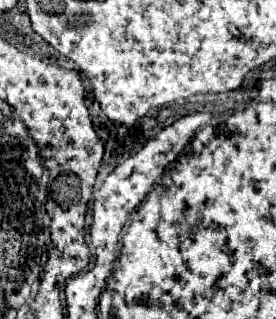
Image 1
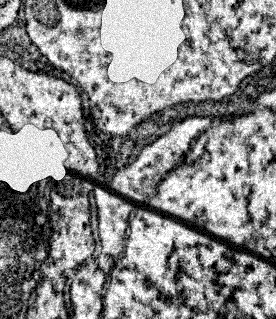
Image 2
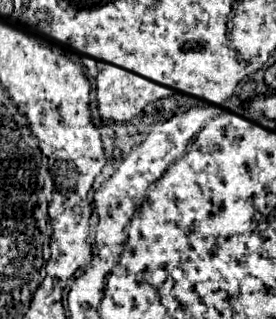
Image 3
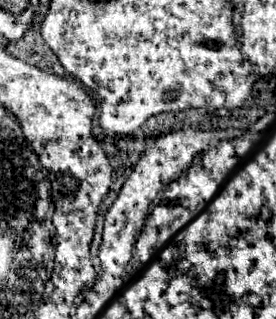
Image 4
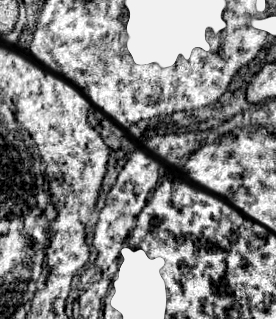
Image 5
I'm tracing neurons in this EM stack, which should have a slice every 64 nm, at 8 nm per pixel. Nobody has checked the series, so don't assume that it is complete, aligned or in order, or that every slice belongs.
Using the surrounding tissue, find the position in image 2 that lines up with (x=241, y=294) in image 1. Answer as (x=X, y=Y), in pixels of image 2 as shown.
(x=245, y=284)

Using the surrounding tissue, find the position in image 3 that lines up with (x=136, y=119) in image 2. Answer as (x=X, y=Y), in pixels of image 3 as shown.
(x=142, y=105)

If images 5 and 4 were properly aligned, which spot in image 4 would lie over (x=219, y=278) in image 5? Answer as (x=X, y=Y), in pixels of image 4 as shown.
(x=209, y=280)

